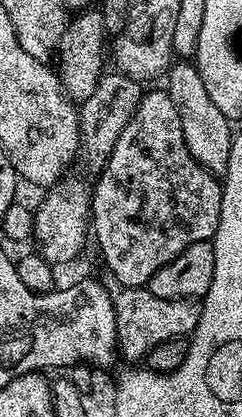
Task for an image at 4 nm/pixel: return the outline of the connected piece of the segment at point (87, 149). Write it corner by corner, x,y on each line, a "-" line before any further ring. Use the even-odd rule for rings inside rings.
108,72
101,77
98,88
94,88
94,92
90,92
87,100
79,103
80,153
78,158
81,163
84,161
86,169
99,172
107,164
109,156
114,152
114,144
118,144
118,136
122,136
122,128
126,128
126,124
130,124
130,120
138,108
142,93
140,86
141,83
135,78
127,78
125,74
119,72

